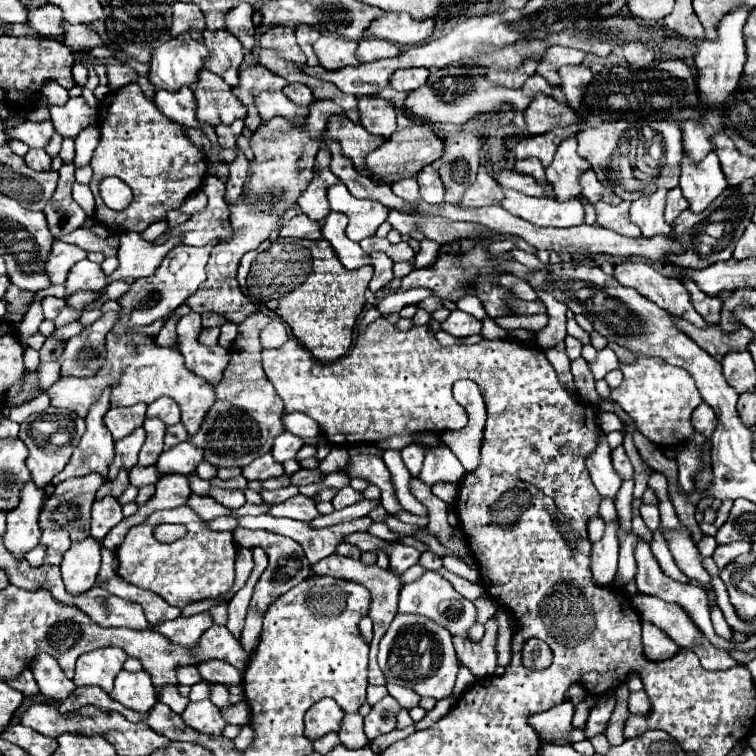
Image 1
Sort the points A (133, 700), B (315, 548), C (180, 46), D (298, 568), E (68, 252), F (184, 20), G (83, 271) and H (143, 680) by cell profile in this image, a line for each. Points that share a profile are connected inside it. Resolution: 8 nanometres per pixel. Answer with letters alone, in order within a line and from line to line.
A H
B
C
D
E
F
G

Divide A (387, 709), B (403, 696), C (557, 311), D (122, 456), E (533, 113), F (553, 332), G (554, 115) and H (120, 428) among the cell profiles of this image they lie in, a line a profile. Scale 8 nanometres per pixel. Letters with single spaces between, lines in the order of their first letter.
A
B
C F
D
E G
H

